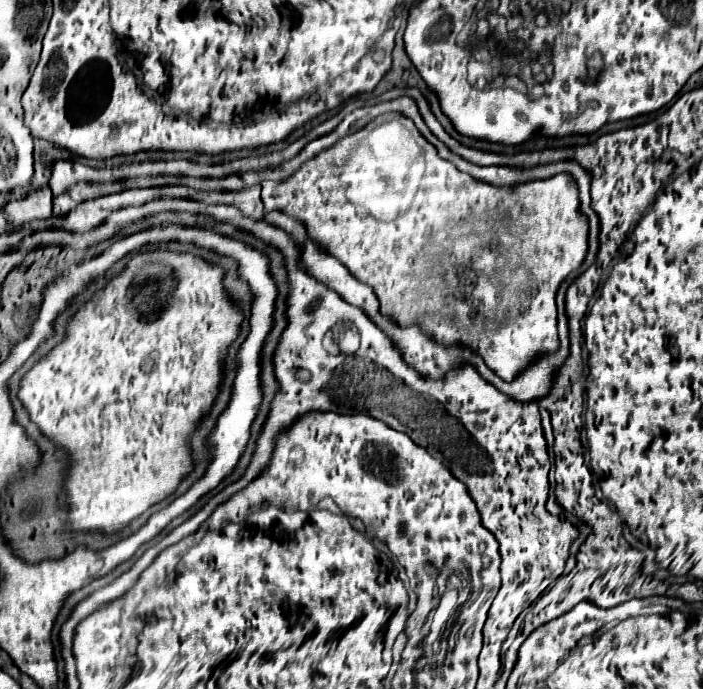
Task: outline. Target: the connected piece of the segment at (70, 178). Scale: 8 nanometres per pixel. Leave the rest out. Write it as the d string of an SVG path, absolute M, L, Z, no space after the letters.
M69 160L53 162L49 186L55 194L61 194L61 190L65 190L65 186L71 186L71 182L81 182L81 180L85 180L85 164L75 164Z

